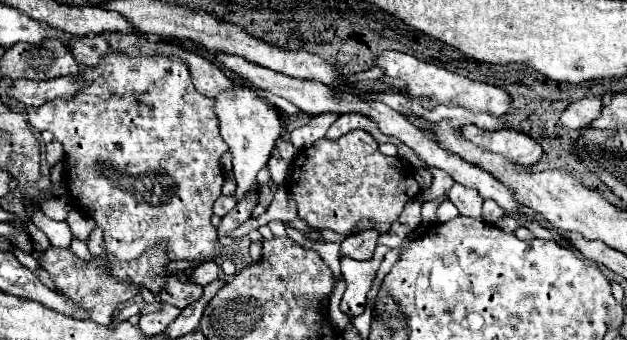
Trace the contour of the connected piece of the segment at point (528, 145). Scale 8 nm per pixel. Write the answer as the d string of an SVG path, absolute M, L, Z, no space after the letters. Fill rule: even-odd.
M464 126L462 128L464 138L474 142L480 148L486 148L490 152L504 154L512 160L516 160L520 166L532 166L542 156L542 146L532 140L530 136L516 132L516 130L484 130L478 126Z

